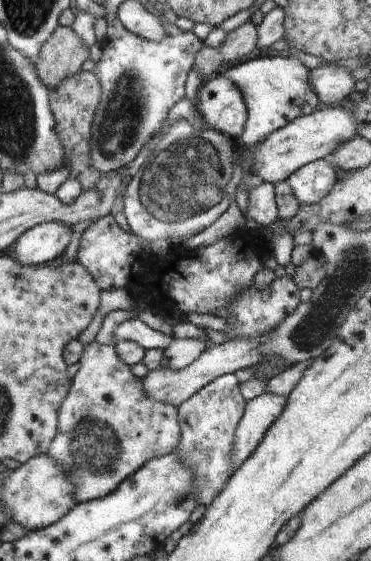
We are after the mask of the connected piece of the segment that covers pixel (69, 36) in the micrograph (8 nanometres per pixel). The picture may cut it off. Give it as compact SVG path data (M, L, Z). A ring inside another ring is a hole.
M60 26L48 42L41 47L35 66L41 80L48 86L57 87L71 75L76 75L89 59L89 48L74 28Z

